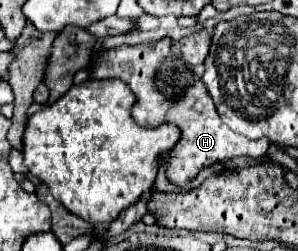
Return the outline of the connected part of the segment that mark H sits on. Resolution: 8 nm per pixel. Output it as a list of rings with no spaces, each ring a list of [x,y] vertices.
[[[160,38],[156,42],[138,44],[138,46],[118,46],[108,50],[98,50],[94,56],[94,62],[90,64],[90,78],[92,80],[122,80],[130,86],[130,90],[136,94],[136,102],[132,106],[132,118],[146,128],[162,126],[162,124],[176,124],[182,132],[176,146],[168,152],[162,152],[158,158],[158,166],[166,170],[166,178],[178,186],[184,188],[192,178],[198,176],[202,168],[208,168],[216,162],[226,162],[230,158],[238,156],[250,156],[250,158],[264,158],[270,146],[268,138],[260,140],[248,140],[224,126],[222,118],[216,112],[216,106],[206,92],[204,82],[198,76],[192,76],[192,84],[186,86],[184,94],[176,96],[174,102],[164,98],[162,92],[156,90],[156,78],[158,78],[158,66],[164,60],[176,58],[174,42],[172,38]]]

